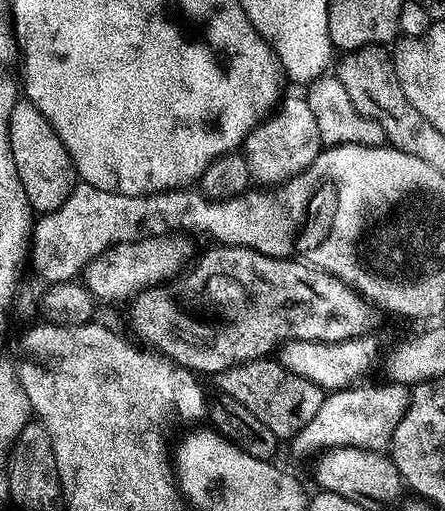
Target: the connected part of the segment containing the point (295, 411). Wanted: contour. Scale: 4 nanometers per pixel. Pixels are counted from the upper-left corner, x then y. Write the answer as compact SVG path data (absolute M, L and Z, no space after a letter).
M267 357L256 362L244 363L239 367L230 367L227 371L220 371L216 376L218 391L232 397L232 401L240 401L240 405L264 421L272 433L276 433L279 441L293 440L294 436L316 417L320 405L326 400L327 392L320 385L300 377L285 367L277 358Z

